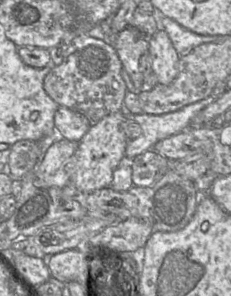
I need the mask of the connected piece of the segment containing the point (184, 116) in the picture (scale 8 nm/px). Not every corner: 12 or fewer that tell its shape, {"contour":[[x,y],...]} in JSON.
{"contour":[[209,96],[162,115],[131,114],[142,134],[128,140],[125,158],[153,149],[160,140],[193,125],[214,102]]}

